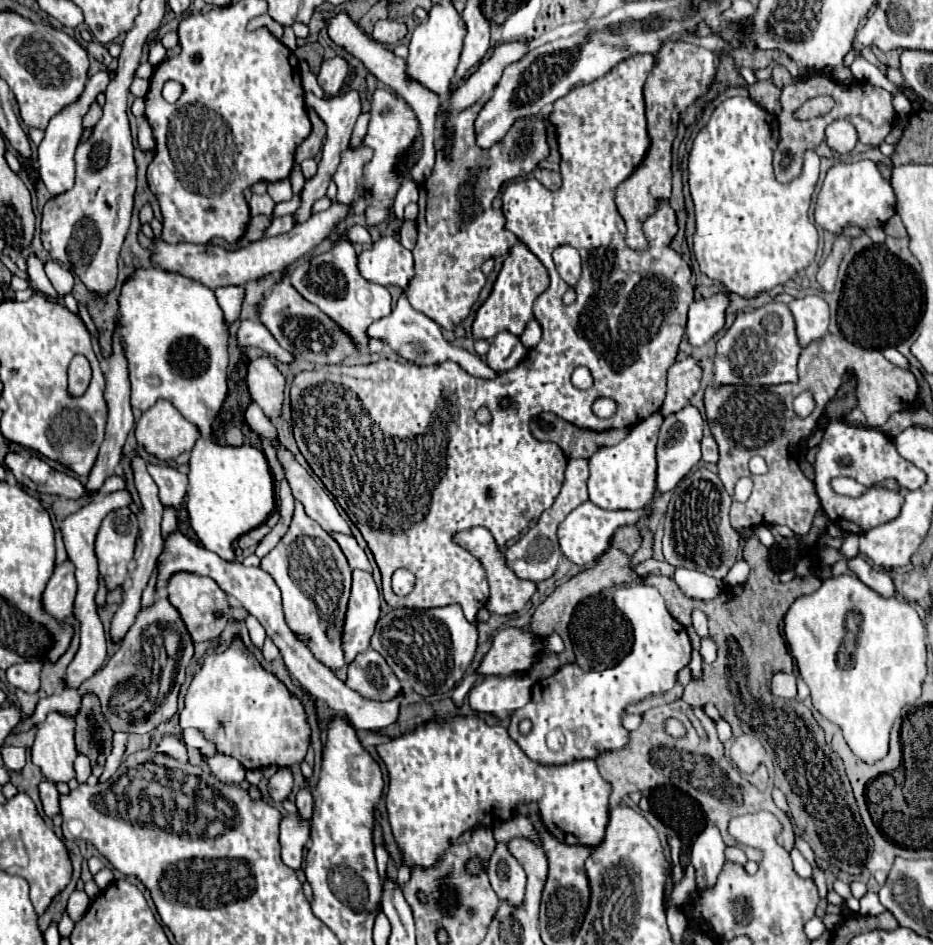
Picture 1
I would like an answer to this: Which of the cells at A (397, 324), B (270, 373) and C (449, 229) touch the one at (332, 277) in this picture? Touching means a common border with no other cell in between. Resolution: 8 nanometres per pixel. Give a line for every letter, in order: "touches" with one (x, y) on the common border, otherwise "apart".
A: touches (374, 321)
B: apart
C: apart

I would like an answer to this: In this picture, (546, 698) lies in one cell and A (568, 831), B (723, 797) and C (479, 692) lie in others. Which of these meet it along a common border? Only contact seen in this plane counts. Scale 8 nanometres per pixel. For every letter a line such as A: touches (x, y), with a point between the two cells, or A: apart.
A: touches (536, 760)
B: touches (615, 749)
C: touches (526, 703)

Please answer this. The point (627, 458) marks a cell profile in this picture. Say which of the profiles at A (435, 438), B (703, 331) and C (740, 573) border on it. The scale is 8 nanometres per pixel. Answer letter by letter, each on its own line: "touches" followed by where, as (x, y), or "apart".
A: touches (644, 419)
B: apart
C: apart

